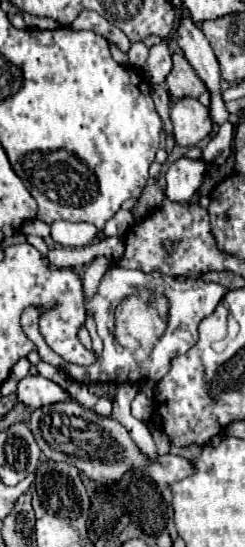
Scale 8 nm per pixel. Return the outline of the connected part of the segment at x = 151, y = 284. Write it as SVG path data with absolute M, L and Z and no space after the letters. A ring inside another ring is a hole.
M112 267L100 281L98 293L88 299L88 311L96 317L98 335L104 341L104 353L98 363L92 367L72 365L62 361L58 353L54 353L44 341L39 331L39 319L42 309L32 305L22 315L22 327L26 335L36 343L42 361L60 367L70 379L90 385L90 383L140 383L144 379L160 381L168 369L172 357L184 353L198 341L198 323L208 317L216 305L222 301L228 289L216 283L206 283L202 279L180 279L180 277L164 277L162 273L140 275L138 293L120 299L120 273L142 273L138 269L120 269Z

